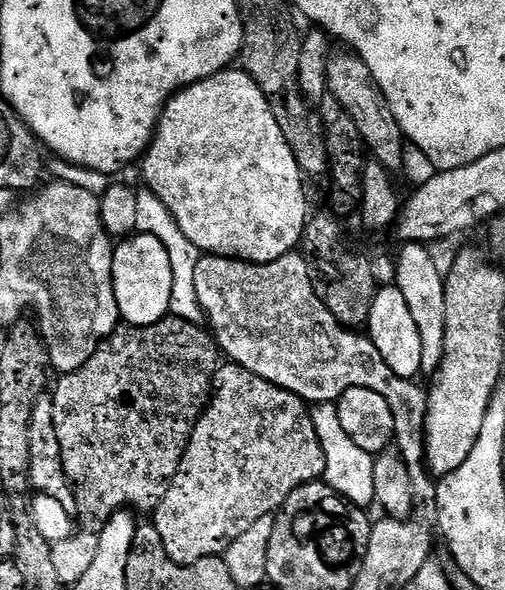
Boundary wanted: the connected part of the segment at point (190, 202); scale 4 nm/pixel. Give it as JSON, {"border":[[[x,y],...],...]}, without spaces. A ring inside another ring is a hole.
{"border":[[[243,70],[232,71],[216,72],[210,78],[200,80],[188,88],[181,88],[165,104],[164,113],[160,115],[160,121],[156,123],[155,137],[142,157],[144,184],[148,190],[155,192],[158,198],[162,200],[182,232],[186,234],[186,238],[199,248],[201,253],[210,256],[224,256],[227,260],[244,260],[248,264],[269,264],[278,258],[295,253],[298,245],[303,241],[310,219],[308,196],[304,193],[306,180],[286,142],[286,138],[282,134],[282,126],[278,126],[278,118],[274,118],[262,90],[250,79],[247,72]]]}

